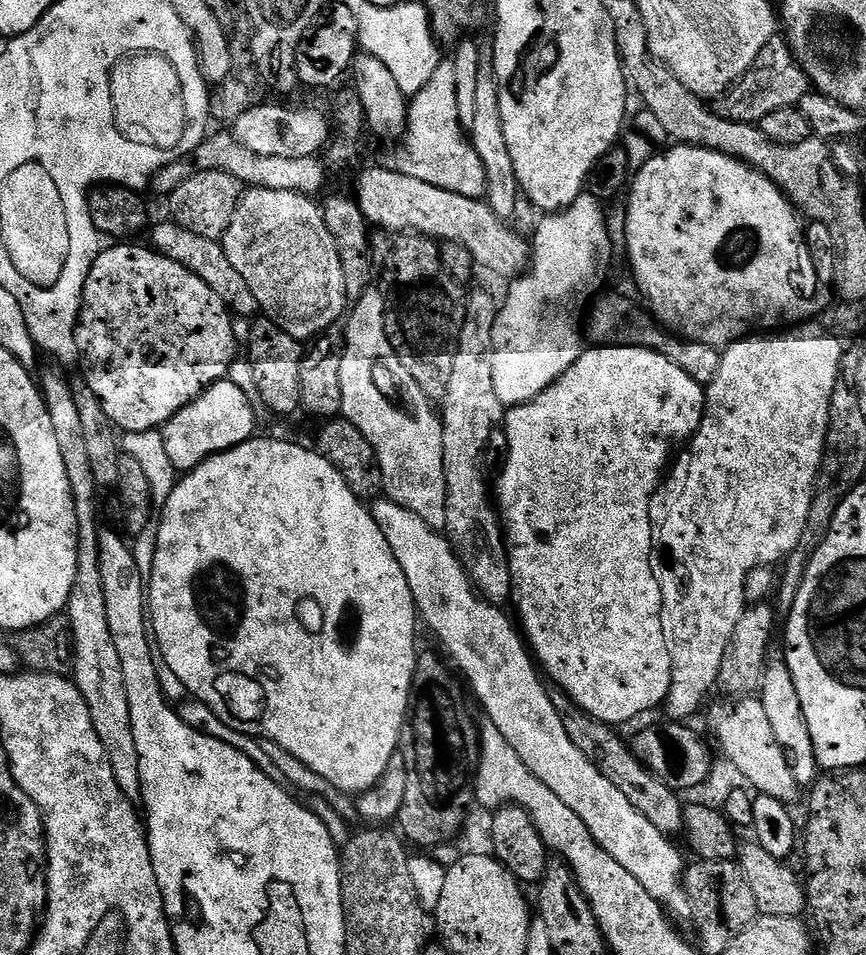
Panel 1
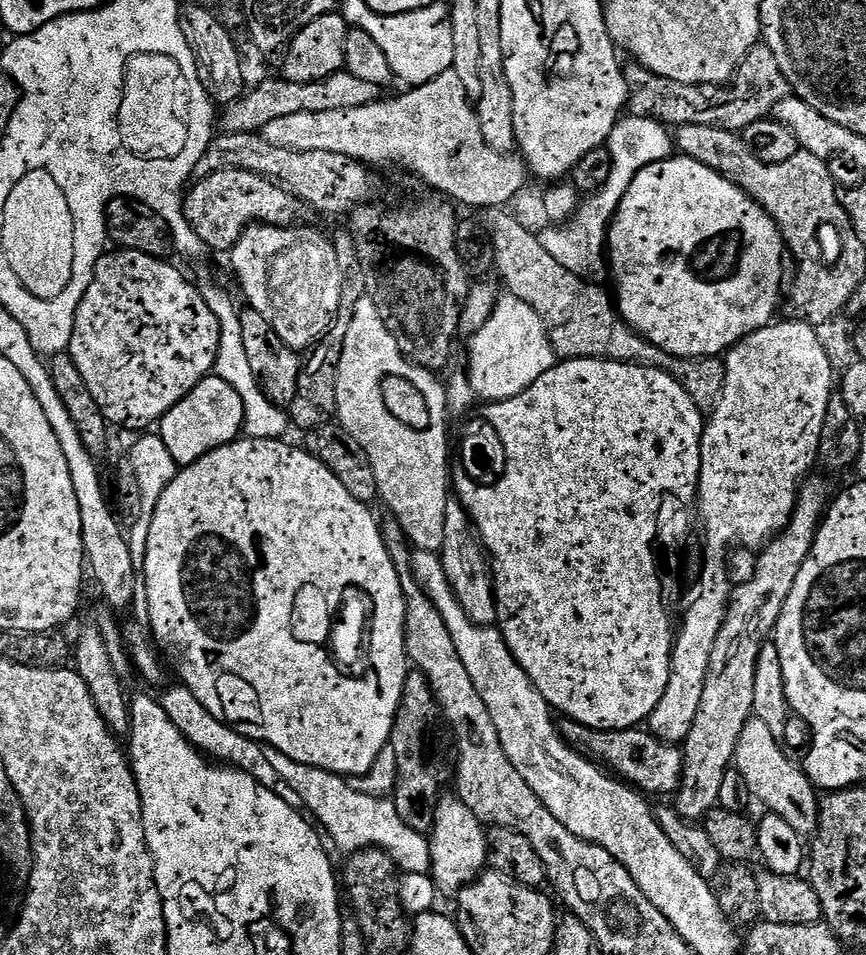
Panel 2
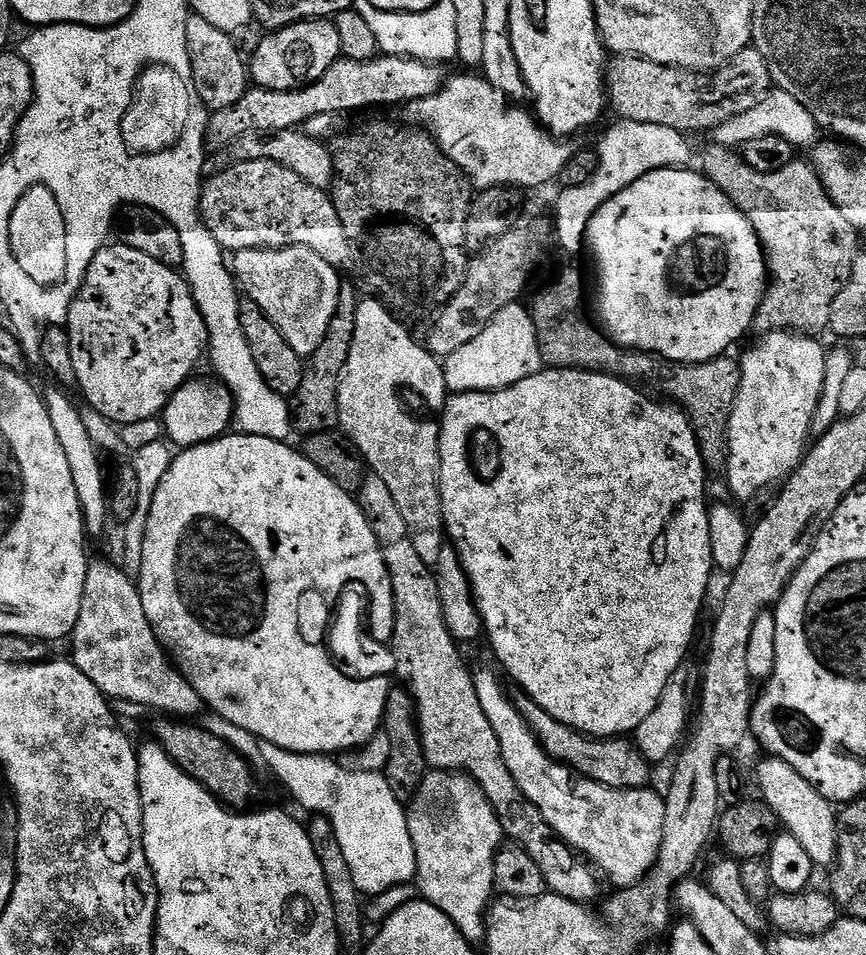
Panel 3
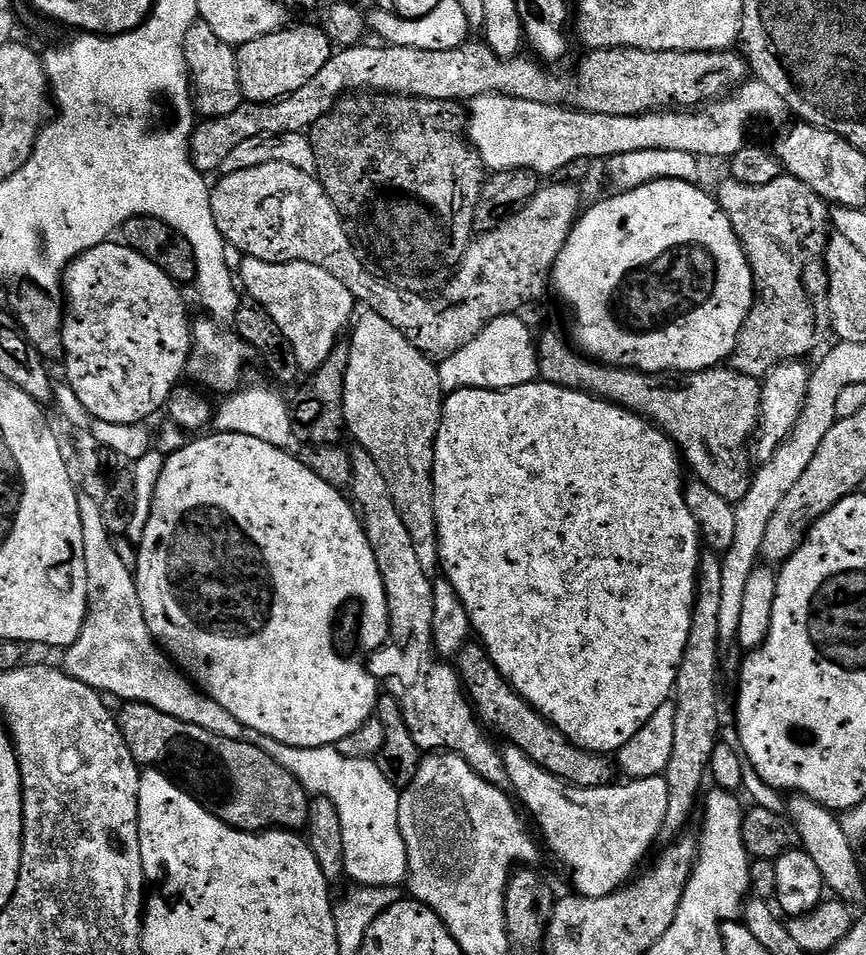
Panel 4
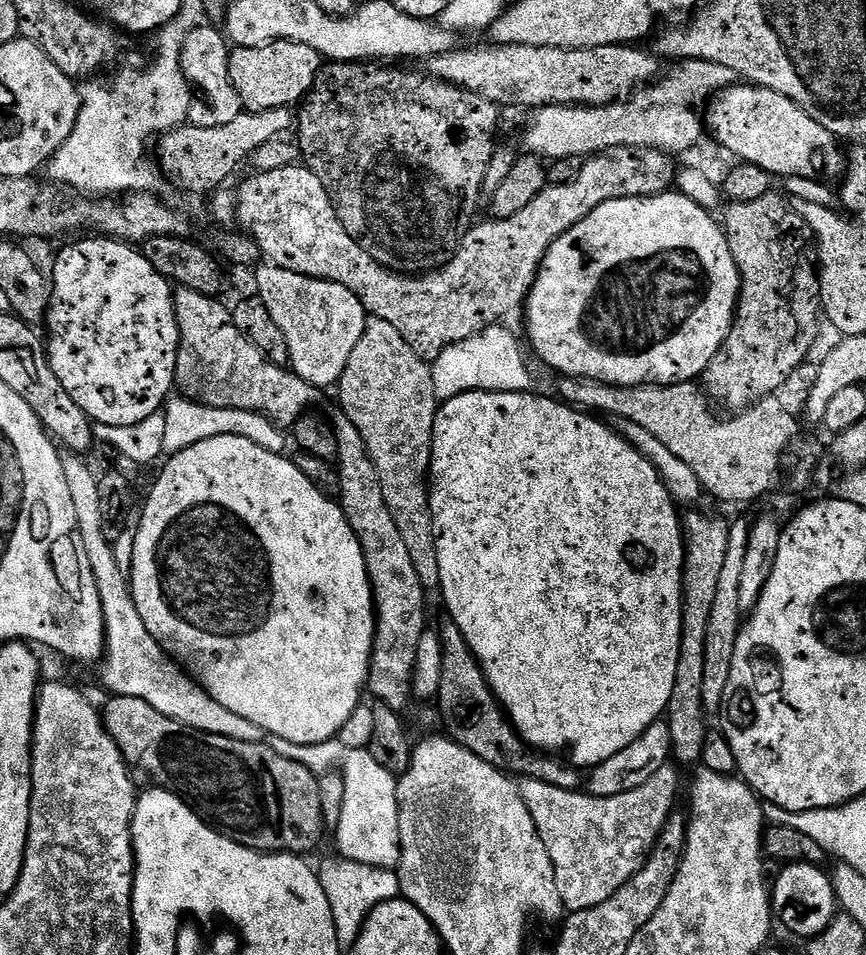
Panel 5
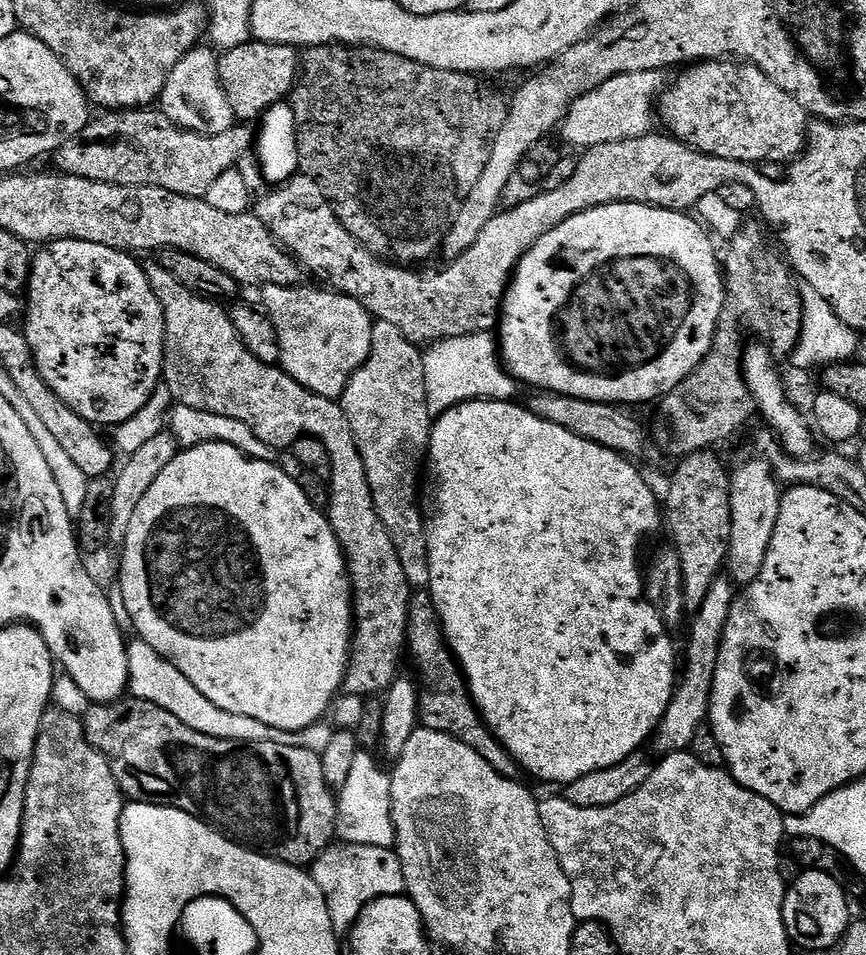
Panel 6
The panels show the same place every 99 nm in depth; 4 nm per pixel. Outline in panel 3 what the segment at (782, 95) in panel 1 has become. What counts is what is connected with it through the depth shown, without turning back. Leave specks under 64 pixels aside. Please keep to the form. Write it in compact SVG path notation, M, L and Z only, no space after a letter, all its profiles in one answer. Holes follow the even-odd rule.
M754 46L742 49L730 63L723 68L717 68L715 72L687 72L685 68L655 64L641 56L613 55L606 64L606 100L611 111L613 108L620 120L670 126L685 134L711 133L718 126L722 126L722 122L730 122L730 118L738 118L738 114L754 110L754 106L762 102L762 98L772 87L772 75L766 66L766 58L762 58L762 54L758 54Z

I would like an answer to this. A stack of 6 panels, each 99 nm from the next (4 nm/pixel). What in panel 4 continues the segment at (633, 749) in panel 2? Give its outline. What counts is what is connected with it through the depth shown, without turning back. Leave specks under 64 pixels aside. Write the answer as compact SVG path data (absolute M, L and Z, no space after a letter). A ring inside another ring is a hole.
M465 644L458 657L458 671L480 723L497 737L505 736L507 743L522 750L530 762L542 766L575 788L606 788L617 779L618 769L613 757L603 752L579 748L566 734L562 734L562 730L549 724L529 700L512 689L511 682L501 674L498 666L494 666L483 644Z

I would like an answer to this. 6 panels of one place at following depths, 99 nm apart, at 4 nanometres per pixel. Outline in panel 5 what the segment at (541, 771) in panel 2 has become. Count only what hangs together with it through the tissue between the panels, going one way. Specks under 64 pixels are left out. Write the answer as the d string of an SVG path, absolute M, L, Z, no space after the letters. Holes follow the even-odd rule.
M666 766L658 770L650 782L638 786L638 790L626 790L626 794L614 794L614 798L590 796L584 790L558 790L558 786L546 786L546 782L537 780L519 781L522 802L526 802L526 810L530 810L530 818L534 818L534 826L550 854L550 860L554 862L562 902L569 913L606 902L606 898L613 896L640 869L674 811L672 799L680 788L680 776L675 770L675 767Z

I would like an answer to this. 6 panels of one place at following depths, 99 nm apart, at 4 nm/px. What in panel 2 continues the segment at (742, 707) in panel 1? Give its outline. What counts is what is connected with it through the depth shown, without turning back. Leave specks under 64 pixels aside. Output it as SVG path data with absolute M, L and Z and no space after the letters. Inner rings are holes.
M755 718L748 720L738 738L736 746L735 771L746 778L750 794L765 804L767 811L778 818L786 818L789 826L794 826L798 834L808 838L815 833L820 801L817 789L799 763L788 760L786 753L780 749L781 741L770 732L766 723Z

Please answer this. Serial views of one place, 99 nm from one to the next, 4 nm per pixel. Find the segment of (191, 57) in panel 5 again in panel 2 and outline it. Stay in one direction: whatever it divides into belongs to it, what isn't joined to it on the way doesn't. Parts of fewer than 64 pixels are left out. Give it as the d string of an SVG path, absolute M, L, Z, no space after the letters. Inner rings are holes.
M188 4L179 9L178 27L182 30L182 38L190 46L192 56L196 60L198 78L206 90L208 97L217 105L233 104L245 91L244 64L240 61L240 52L232 41L233 33L224 27L224 23L215 11L203 8L200 4Z

